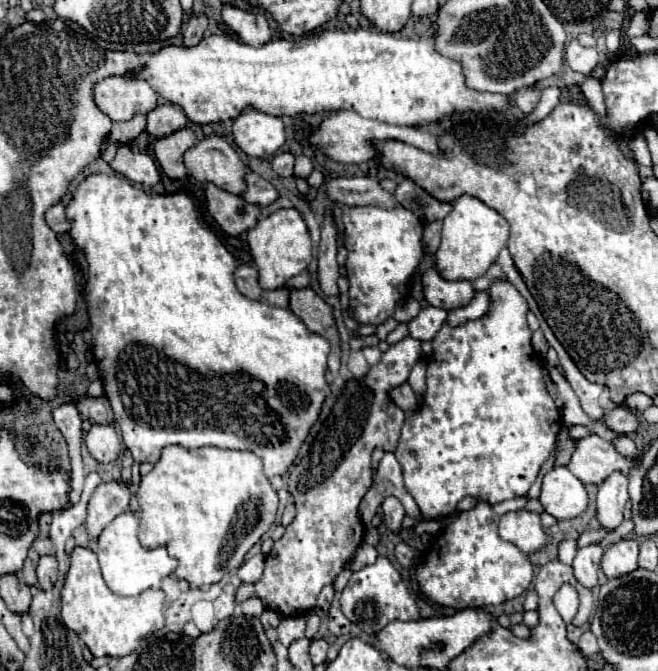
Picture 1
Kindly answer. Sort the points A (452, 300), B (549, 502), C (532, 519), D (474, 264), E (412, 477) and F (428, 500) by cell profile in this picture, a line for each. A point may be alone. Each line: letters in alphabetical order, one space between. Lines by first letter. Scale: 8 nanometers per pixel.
A
B
C
D
E F

